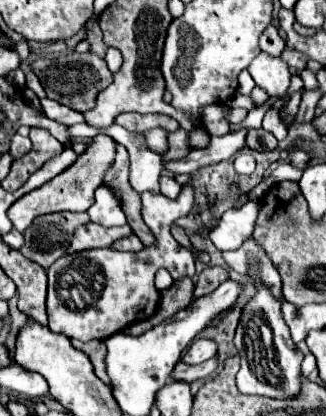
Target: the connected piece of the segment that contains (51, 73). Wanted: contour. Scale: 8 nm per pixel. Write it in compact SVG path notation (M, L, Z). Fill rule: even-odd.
M69 52L69 54L57 56L57 58L51 58L51 60L39 58L31 64L31 68L37 74L37 78L41 80L41 86L45 90L47 98L57 100L59 104L63 104L71 110L77 110L77 112L91 110L95 106L97 94L101 90L105 90L113 80L113 74L109 72L105 60L93 52L85 52L85 54Z

